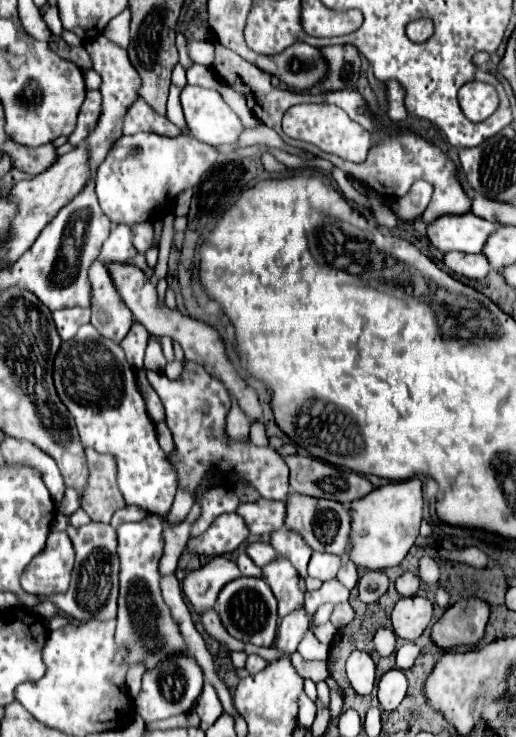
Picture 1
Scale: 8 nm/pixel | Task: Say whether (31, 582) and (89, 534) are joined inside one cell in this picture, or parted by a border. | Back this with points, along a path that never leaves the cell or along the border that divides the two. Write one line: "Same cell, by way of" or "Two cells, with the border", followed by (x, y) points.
Two cells, with the border (36, 598), (38, 595), (50, 596), (66, 592), (69, 589), (71, 572), (75, 561), (75, 551), (70, 536), (66, 531)

